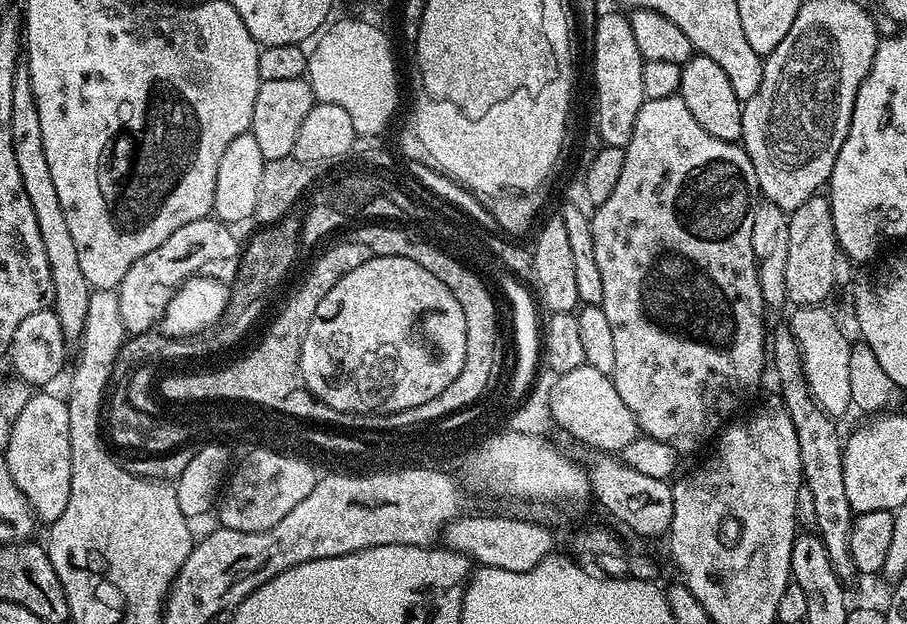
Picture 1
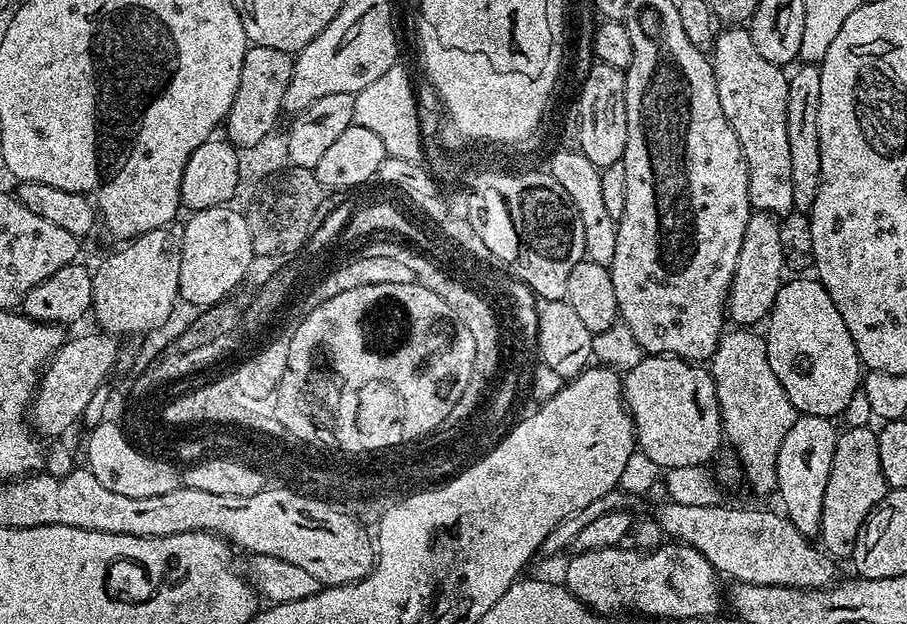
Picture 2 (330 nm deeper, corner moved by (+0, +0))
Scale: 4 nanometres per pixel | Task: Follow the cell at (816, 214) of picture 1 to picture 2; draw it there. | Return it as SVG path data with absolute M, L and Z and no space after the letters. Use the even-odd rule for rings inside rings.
M801 63L800 69L788 78L786 94L786 142L790 142L790 182L794 182L793 209L798 213L811 213L818 194L822 174L822 154L818 138L818 106L822 98L822 78L815 63Z

